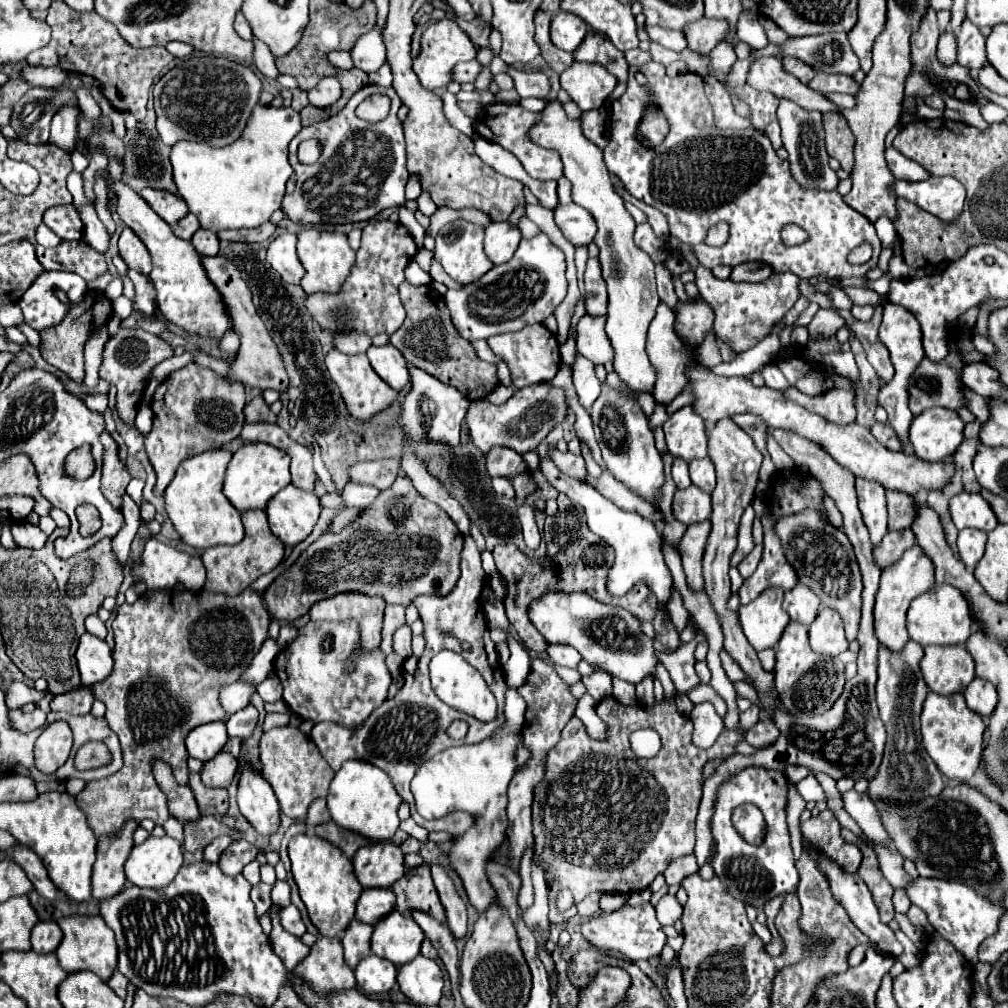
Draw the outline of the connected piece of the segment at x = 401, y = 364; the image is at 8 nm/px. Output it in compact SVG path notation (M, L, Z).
M391 343L375 347L371 345L367 351L367 357L371 361L371 367L375 373L389 383L393 389L401 391L409 383L409 371L407 371L407 361L401 355L399 349L395 349Z

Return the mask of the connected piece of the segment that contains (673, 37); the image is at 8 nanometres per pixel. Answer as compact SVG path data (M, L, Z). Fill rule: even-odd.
M645 27L651 41L663 45L663 47L669 47L669 49L685 49L687 47L687 41L683 37L683 33L679 31L667 31L667 29L661 29L661 27Z

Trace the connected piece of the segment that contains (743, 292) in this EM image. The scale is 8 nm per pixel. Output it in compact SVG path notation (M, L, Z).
M701 265L695 271L695 285L699 287L699 295L715 311L715 333L737 355L765 339L781 315L793 307L795 297L799 297L797 283L799 277L795 277L795 273L773 273L767 281L761 283L735 283L731 279L717 279L711 269Z

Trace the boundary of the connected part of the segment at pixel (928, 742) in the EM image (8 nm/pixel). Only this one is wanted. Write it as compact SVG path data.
M933 691L927 693L921 713L923 745L945 777L960 783L969 783L969 779L981 765L983 731L985 731L983 717L979 717L967 707L963 693L955 695L939 695Z

